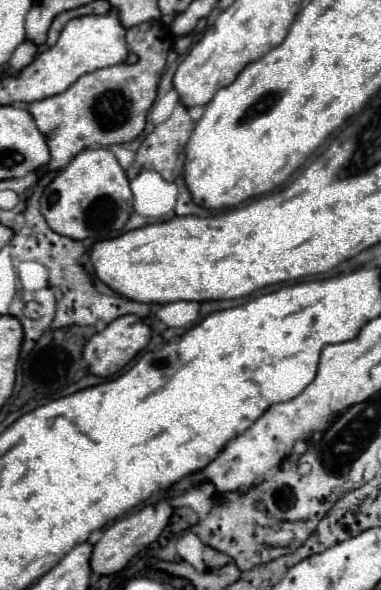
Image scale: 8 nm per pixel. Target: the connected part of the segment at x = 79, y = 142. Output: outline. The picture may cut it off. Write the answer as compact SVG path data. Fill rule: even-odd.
M150 20L150 22L142 22L138 26L134 26L127 30L125 40L128 44L130 52L138 56L136 64L118 64L118 66L110 66L110 68L102 68L102 70L94 70L90 74L80 76L66 92L32 102L28 106L28 112L32 114L38 130L44 134L48 148L50 148L50 160L40 166L42 172L54 172L54 170L62 170L78 152L82 152L84 148L90 148L94 144L100 146L112 146L112 144L126 144L136 140L146 126L146 116L150 106L156 100L156 90L160 84L160 76L166 64L166 56L174 44L170 28L160 22L160 20Z

